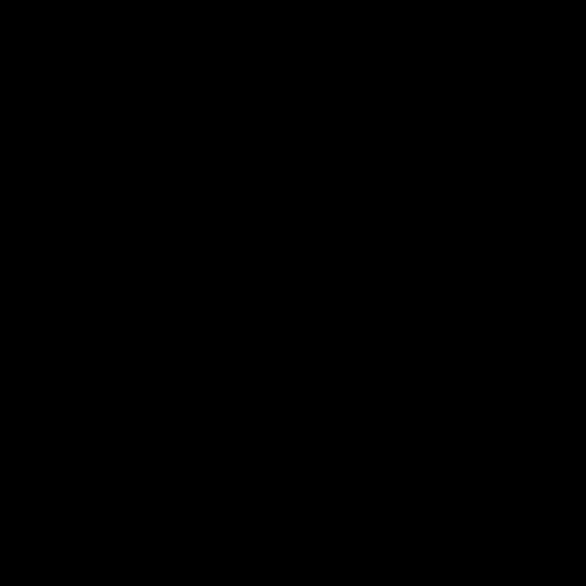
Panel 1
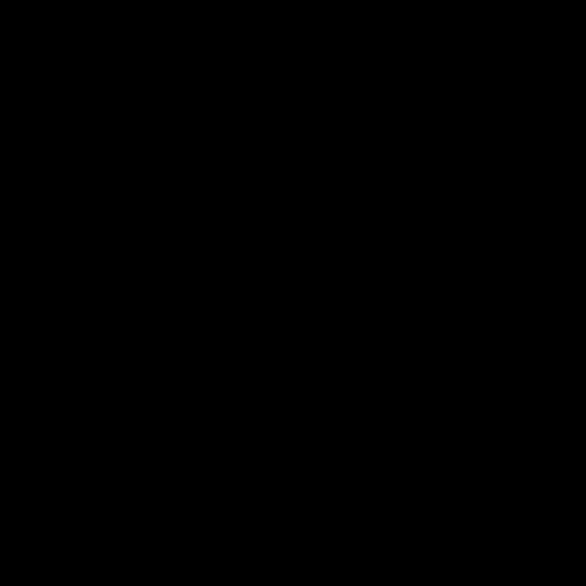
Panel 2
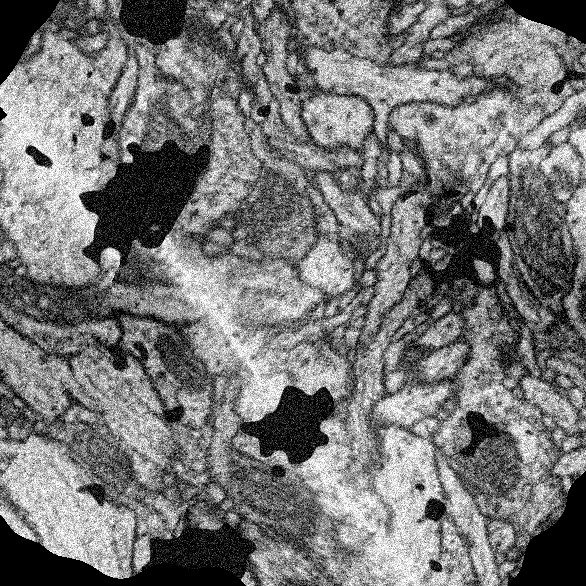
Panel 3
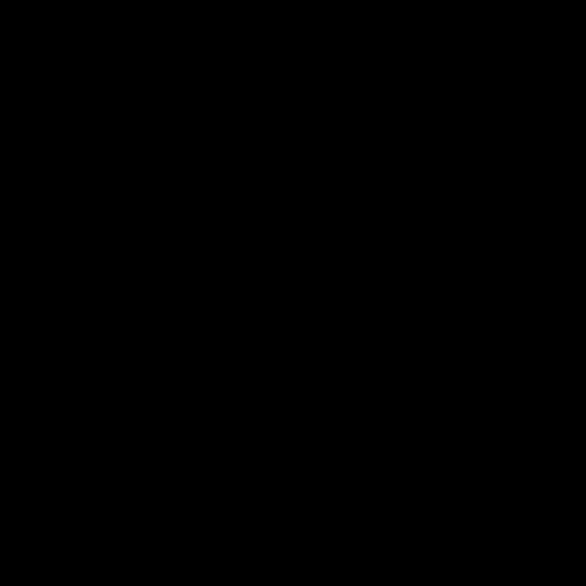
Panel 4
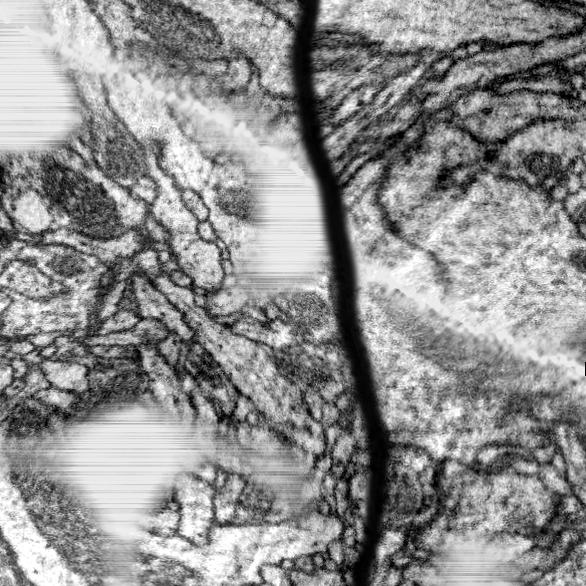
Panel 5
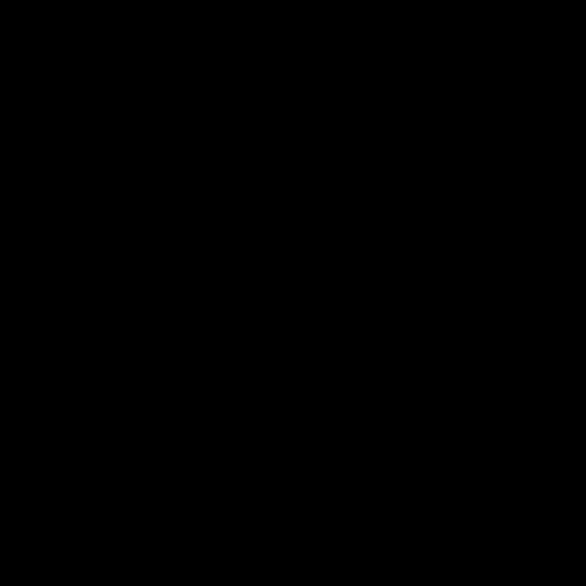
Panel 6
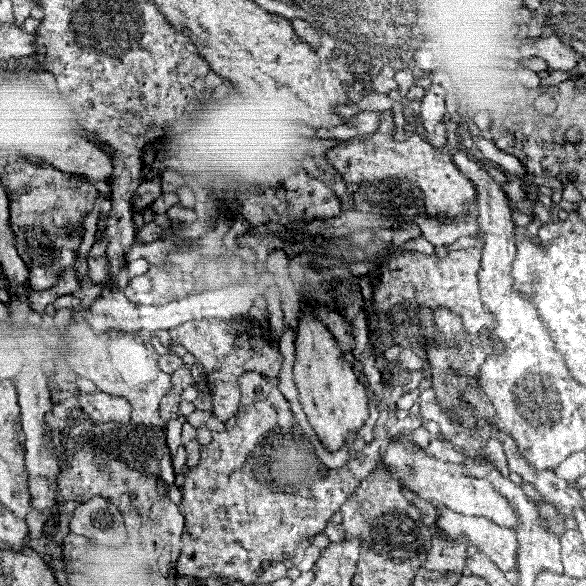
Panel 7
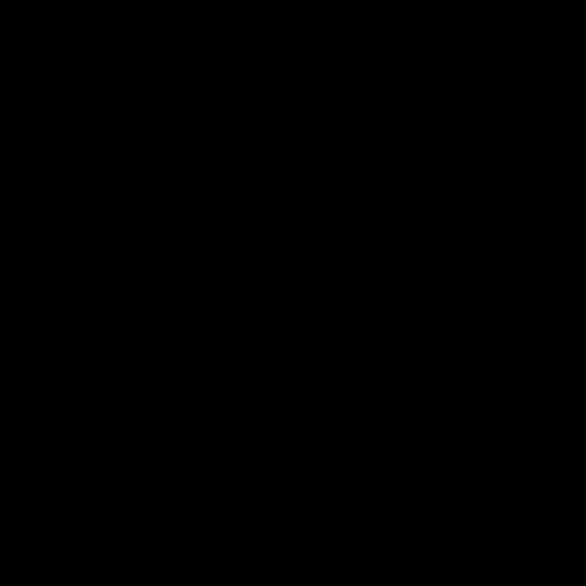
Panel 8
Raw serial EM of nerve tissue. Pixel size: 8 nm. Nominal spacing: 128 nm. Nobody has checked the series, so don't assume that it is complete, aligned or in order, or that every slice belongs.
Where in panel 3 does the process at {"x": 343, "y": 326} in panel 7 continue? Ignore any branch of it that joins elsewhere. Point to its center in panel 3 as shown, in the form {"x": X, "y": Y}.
{"x": 322, "y": 265}

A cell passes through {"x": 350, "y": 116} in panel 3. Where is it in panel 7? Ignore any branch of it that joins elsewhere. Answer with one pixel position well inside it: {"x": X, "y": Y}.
{"x": 336, "y": 405}

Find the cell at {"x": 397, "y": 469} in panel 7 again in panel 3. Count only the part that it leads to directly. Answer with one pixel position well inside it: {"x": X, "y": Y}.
{"x": 338, "y": 71}

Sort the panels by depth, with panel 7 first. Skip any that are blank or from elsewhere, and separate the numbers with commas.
7, 3, 5

